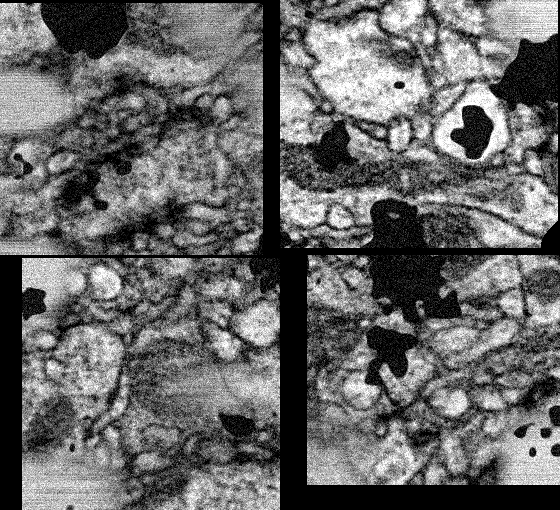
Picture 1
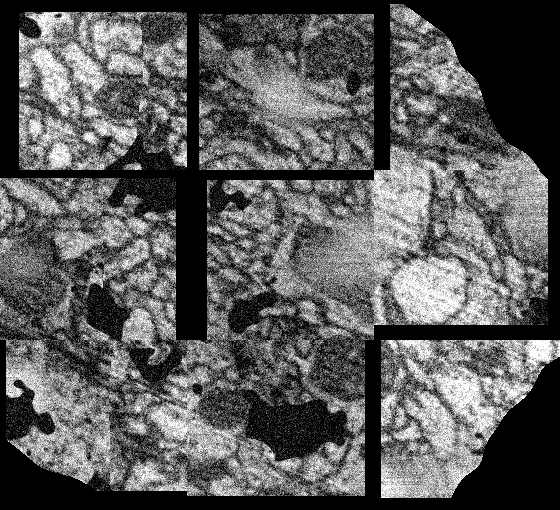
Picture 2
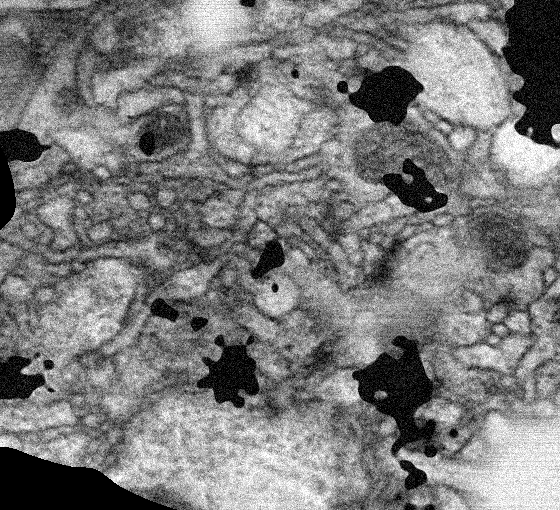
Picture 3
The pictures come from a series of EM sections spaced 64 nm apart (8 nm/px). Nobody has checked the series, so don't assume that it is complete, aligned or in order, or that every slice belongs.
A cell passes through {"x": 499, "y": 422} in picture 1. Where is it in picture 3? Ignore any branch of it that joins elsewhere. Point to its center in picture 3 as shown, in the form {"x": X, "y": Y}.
{"x": 473, "y": 450}

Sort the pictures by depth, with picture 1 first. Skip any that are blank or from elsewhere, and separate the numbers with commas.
1, 2, 3

